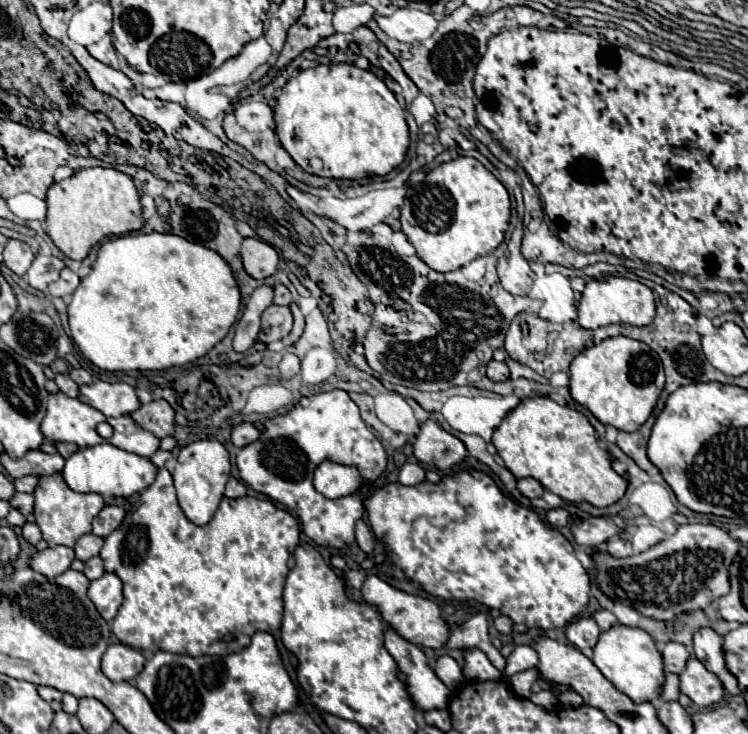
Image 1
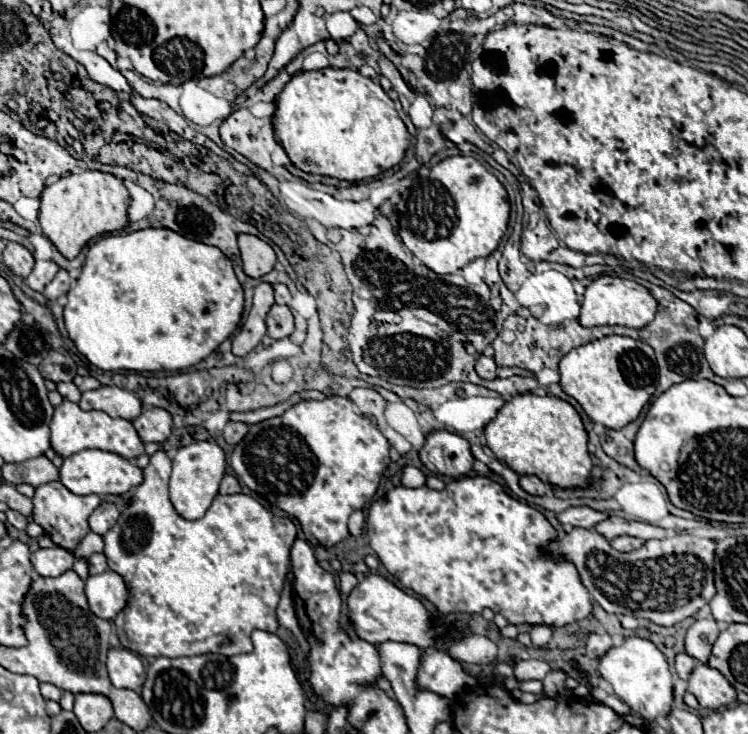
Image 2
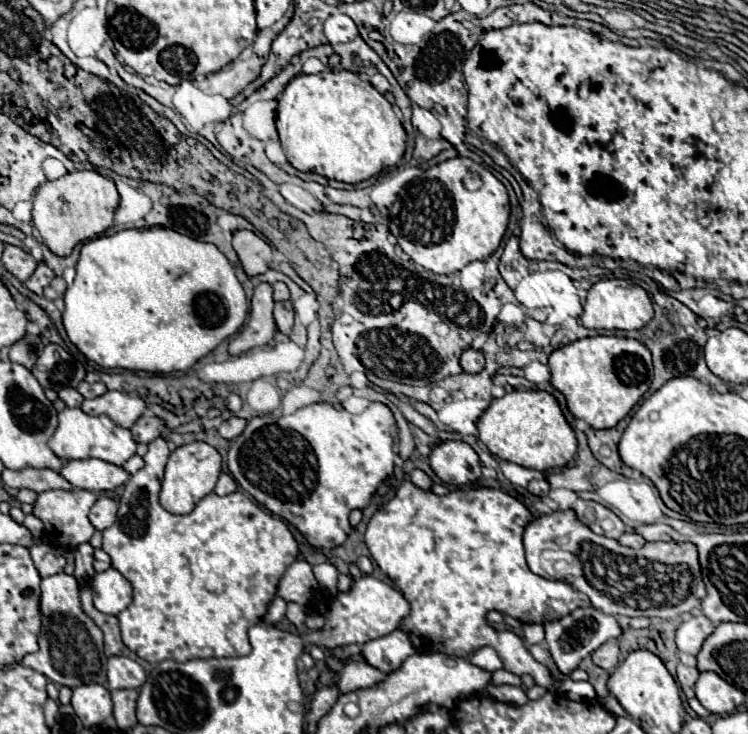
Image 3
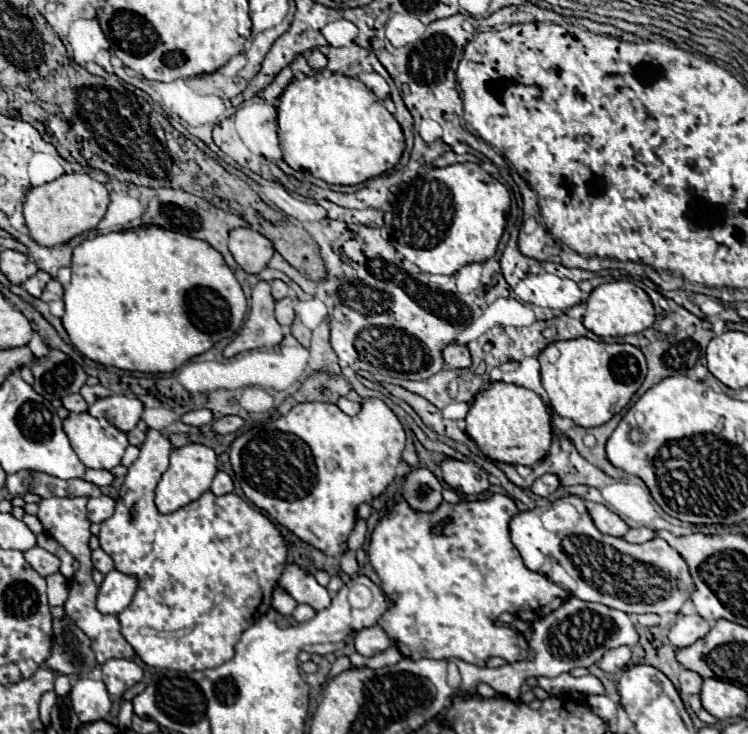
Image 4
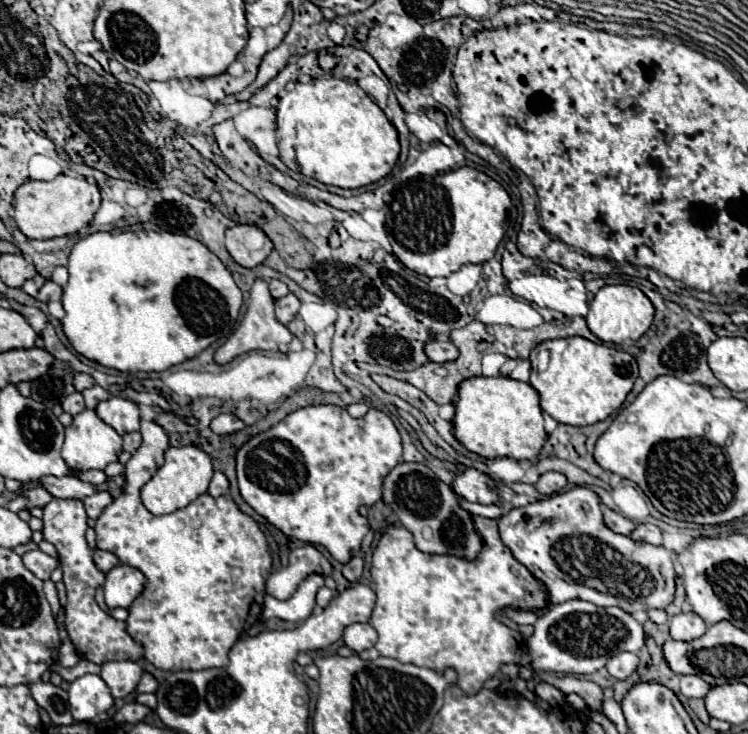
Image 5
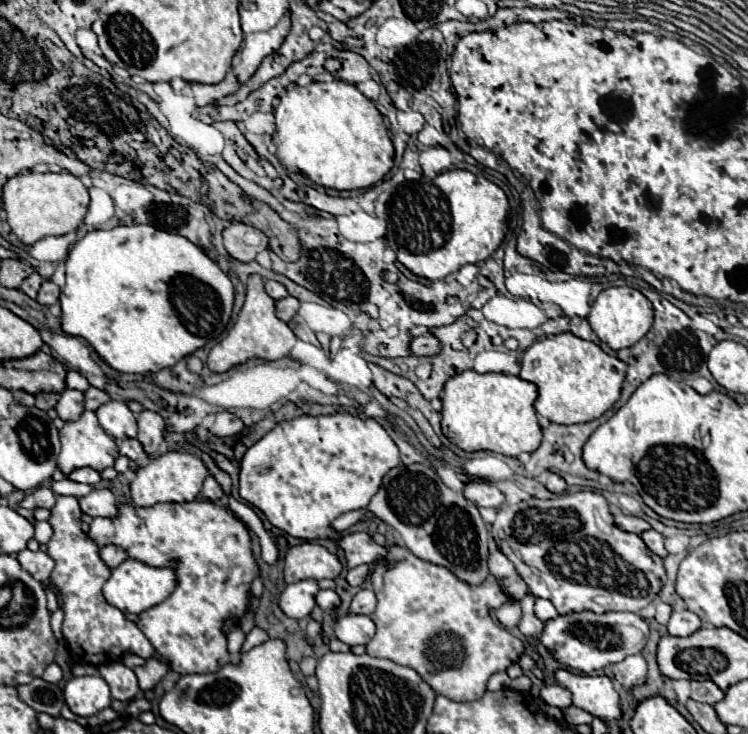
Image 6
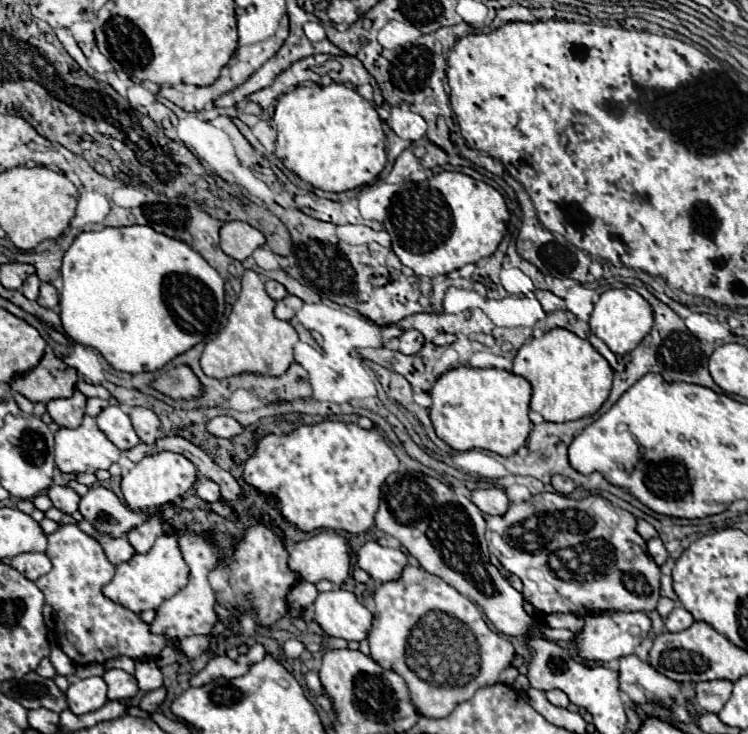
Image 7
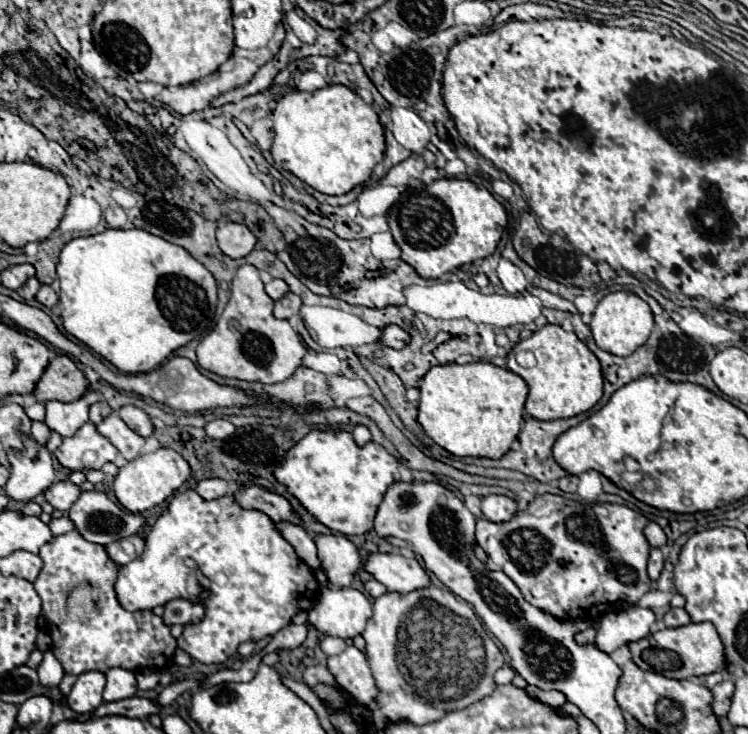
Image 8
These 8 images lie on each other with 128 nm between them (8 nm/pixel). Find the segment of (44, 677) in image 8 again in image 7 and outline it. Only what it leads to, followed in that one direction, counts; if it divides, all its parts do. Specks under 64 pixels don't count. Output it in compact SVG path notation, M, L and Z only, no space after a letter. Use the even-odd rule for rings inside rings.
M54 646L54 648L52 648L50 660L52 660L52 664L54 664L54 668L56 668L56 672L58 672L58 674L70 676L70 674L74 674L74 672L76 672L76 670L74 670L72 660L68 660L68 656L64 656L64 652L60 652L60 648L58 648L58 646Z

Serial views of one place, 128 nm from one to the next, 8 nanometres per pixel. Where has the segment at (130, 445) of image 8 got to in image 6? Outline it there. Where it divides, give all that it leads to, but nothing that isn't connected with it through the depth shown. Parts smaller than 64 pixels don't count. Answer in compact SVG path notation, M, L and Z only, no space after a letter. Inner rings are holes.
M110 400L108 404L102 404L96 414L100 426L112 438L136 438L136 416L124 402Z

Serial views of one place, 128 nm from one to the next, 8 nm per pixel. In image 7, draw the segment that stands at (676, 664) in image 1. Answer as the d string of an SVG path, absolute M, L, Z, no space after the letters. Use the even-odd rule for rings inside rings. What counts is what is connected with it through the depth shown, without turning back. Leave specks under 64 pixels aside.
M712 680L712 682L700 682L696 684L696 696L694 702L706 710L718 714L720 708L728 702L732 694L732 684L728 680Z

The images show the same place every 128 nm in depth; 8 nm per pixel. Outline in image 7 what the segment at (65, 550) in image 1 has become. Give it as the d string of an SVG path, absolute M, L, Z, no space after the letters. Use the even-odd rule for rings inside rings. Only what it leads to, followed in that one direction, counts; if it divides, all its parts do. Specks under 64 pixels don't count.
M24 552L12 558L10 562L18 572L22 572L28 580L38 580L40 576L52 570L52 562L44 552Z

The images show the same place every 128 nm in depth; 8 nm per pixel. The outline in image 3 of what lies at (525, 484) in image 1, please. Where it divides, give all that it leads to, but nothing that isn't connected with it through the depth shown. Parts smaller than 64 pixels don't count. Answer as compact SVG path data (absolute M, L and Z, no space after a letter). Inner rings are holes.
M546 478L544 480L530 480L528 486L526 486L526 490L530 494L536 494L536 496L546 496L548 490L550 490L550 486L548 486L548 480Z

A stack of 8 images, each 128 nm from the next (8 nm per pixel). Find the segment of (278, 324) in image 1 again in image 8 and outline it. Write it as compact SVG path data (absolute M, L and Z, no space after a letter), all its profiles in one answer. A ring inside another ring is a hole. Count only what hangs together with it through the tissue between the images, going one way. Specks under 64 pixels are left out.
M288 292L280 300L276 300L276 304L274 304L274 316L288 320L288 318L292 318L292 316L296 316L300 312L300 306L302 306L302 300L296 294Z

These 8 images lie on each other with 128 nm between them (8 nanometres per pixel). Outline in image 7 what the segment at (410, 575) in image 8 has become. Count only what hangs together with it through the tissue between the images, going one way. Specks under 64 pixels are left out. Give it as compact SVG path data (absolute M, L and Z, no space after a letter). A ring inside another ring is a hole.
M364 542L356 552L356 562L376 584L382 584L386 580L396 580L408 564L408 558L396 548L384 548L378 542Z

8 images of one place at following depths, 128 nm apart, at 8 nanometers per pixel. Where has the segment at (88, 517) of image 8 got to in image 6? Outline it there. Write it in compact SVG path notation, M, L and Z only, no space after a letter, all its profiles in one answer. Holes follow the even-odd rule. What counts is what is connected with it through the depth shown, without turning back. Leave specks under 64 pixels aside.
M98 488L98 490L92 490L88 496L80 498L80 508L84 514L92 518L96 516L112 518L116 516L116 498L108 488Z

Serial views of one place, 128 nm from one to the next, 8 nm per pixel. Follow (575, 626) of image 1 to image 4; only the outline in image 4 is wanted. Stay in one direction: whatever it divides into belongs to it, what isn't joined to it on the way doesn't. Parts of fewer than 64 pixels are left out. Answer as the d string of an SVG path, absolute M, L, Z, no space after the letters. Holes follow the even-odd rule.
M620 646L620 648L612 648L608 650L600 660L598 660L598 668L604 672L620 672L622 668L626 668L630 662L630 648L628 646Z

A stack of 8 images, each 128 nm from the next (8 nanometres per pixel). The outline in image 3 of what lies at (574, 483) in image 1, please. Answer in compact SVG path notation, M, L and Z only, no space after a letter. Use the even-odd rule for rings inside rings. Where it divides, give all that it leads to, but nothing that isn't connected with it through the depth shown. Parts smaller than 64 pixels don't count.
M514 390L504 398L494 398L476 426L480 440L492 454L530 470L566 468L578 454L576 434L564 418L558 400L542 390Z

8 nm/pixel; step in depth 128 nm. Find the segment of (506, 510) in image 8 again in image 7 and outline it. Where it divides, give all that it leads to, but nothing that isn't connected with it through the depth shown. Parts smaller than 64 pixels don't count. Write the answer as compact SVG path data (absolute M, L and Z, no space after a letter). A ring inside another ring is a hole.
M476 488L470 494L470 500L484 512L484 514L504 514L508 510L508 498L502 488Z

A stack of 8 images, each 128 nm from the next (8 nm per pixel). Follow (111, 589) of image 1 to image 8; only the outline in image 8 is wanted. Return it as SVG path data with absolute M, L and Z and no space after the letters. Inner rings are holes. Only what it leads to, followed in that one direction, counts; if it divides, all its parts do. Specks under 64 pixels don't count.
M194 490L176 494L170 500L168 512L160 516L156 524L150 528L146 536L144 552L138 556L138 560L132 560L120 566L118 580L116 580L118 602L126 610L136 612L136 610L150 610L174 598L196 600L200 594L200 584L196 580L194 570L184 564L186 558L194 558L202 568L204 576L210 580L210 600L206 602L206 618L200 622L200 626L186 628L186 640L180 640L178 648L182 648L194 660L200 660L204 664L226 662L236 654L242 642L260 640L288 626L292 616L302 608L300 598L306 590L312 598L310 604L316 604L318 586L316 586L314 572L296 556L294 548L280 536L280 532L274 528L274 522L266 514L258 510L242 510L232 500L232 496L224 496L220 500L208 502L200 498Z

